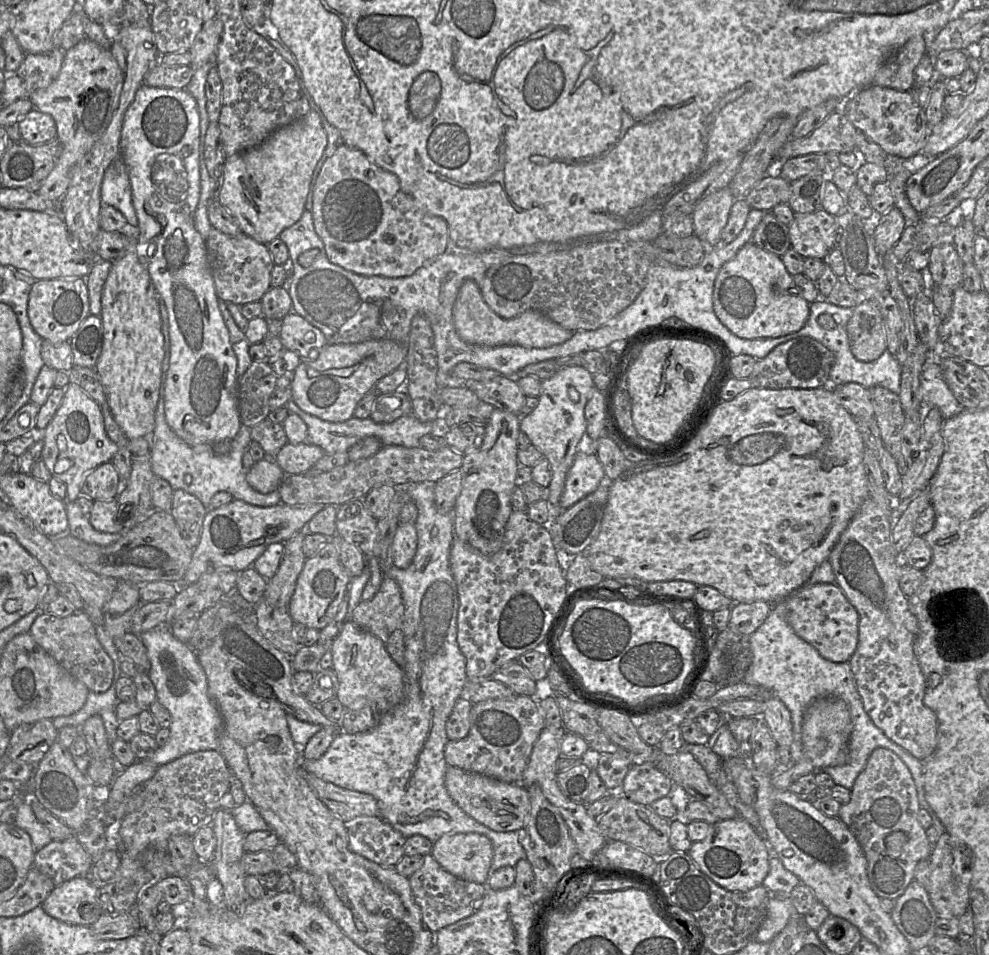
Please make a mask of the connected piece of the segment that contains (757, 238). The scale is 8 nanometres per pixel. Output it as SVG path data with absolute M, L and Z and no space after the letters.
M768 211L754 230L752 242L758 247L782 257L791 247L789 226Z

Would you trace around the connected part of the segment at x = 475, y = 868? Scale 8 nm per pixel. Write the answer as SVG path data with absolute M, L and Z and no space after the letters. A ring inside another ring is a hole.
M445 834L433 843L431 854L442 868L465 881L486 884L491 874L493 847L482 834Z

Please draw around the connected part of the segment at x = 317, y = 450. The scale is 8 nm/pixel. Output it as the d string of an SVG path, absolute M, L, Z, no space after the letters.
M309 442L296 445L287 443L279 450L273 460L286 475L293 475L312 469L325 454L321 447Z

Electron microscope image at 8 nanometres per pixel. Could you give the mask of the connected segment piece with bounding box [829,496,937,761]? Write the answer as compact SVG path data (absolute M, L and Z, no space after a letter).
M869 496L841 533L831 550L829 561L836 577L835 583L859 614L858 645L849 664L864 710L875 726L890 740L920 761L924 761L937 747L937 718L923 701L926 681L915 654L917 620L908 598L900 588L899 569L902 561L892 547L891 536L895 518L894 511L882 508Z

